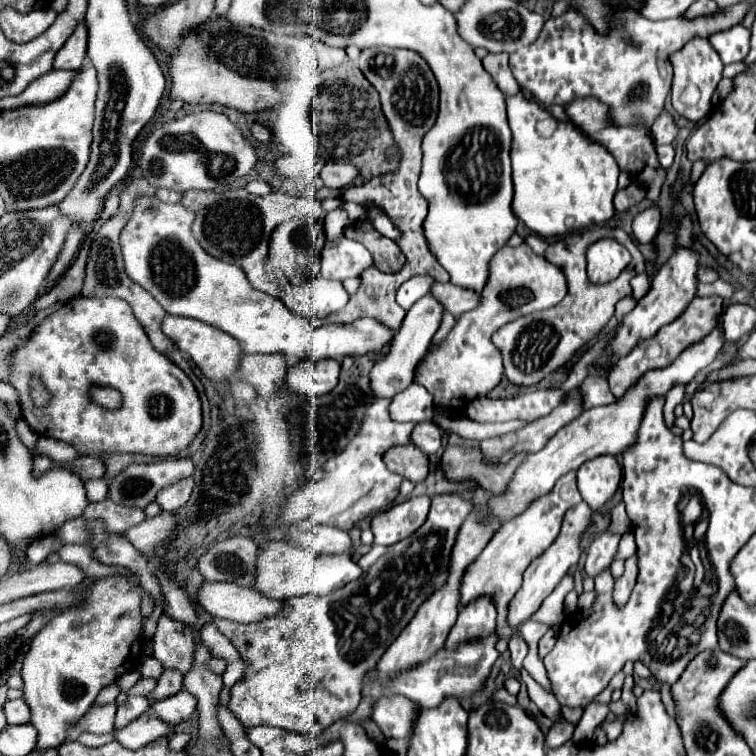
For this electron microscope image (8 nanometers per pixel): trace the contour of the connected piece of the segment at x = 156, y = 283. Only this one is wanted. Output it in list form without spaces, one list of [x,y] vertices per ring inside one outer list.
[[[143,196],[121,232],[119,242],[127,274],[151,292],[169,314],[189,316],[231,334],[241,344],[247,344],[247,354],[279,352],[291,362],[303,358],[357,358],[393,342],[397,330],[369,316],[351,324],[329,322],[311,326],[307,318],[289,312],[279,298],[255,290],[239,266],[209,256],[191,232],[193,218],[195,214],[183,204],[165,204],[157,196]]]

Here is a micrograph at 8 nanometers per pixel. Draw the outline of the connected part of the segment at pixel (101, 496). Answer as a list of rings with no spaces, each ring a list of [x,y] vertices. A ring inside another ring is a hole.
[[[101,478],[101,480],[87,480],[85,482],[85,490],[87,490],[87,498],[89,502],[99,502],[99,500],[105,500],[107,498],[107,482]]]

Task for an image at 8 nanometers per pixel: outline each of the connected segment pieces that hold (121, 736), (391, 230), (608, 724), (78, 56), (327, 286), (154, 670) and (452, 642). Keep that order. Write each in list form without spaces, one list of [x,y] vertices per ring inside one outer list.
[[[143,714],[135,722],[131,722],[127,728],[117,730],[115,740],[119,740],[125,748],[139,750],[139,748],[143,748],[159,738],[167,738],[171,734],[173,734],[173,726],[165,724],[163,720],[159,720],[151,714]]]
[[[369,212],[369,218],[371,218],[371,222],[375,224],[375,228],[377,228],[383,236],[387,236],[387,238],[391,238],[391,240],[397,240],[397,238],[399,238],[401,232],[391,224],[389,218],[385,218],[383,214],[377,214],[377,212]]]
[[[604,721],[600,724],[601,728],[605,730],[605,733],[607,734],[608,741],[614,741],[618,738],[618,736],[621,734],[623,729],[623,724],[618,721]]]
[[[81,20],[75,32],[65,42],[65,46],[55,56],[55,68],[57,70],[79,70],[85,58],[87,58],[87,26],[85,26],[85,20]]]
[[[317,276],[307,286],[311,290],[313,308],[317,310],[319,320],[323,320],[329,314],[341,310],[349,302],[349,294],[347,294],[347,290],[343,288],[341,282],[331,282],[331,280],[325,280],[325,278]]]
[[[153,656],[145,658],[139,670],[142,677],[155,679],[158,679],[163,672],[161,663]]]
[[[477,598],[467,608],[459,610],[459,618],[453,624],[445,642],[447,650],[455,650],[459,644],[473,642],[489,636],[495,630],[497,610],[489,598]]]

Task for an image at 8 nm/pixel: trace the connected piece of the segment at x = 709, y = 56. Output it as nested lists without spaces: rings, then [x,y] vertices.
[[[695,36],[689,42],[685,42],[685,46],[677,52],[673,52],[669,56],[669,62],[673,66],[673,88],[671,88],[671,98],[673,98],[673,108],[677,114],[681,114],[683,118],[691,120],[691,122],[701,122],[711,106],[711,96],[721,80],[721,72],[723,72],[723,62],[719,58],[719,54],[715,52],[715,48],[709,44],[707,38]]]

